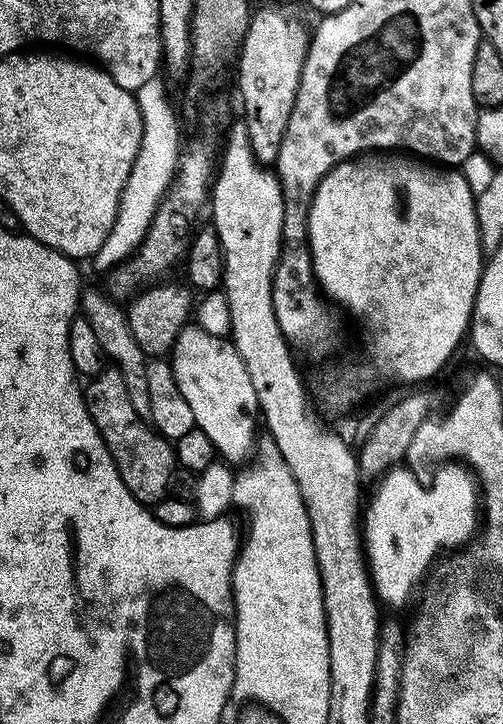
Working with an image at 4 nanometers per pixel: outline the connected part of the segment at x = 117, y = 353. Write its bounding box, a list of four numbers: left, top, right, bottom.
[79,287,150,421]

